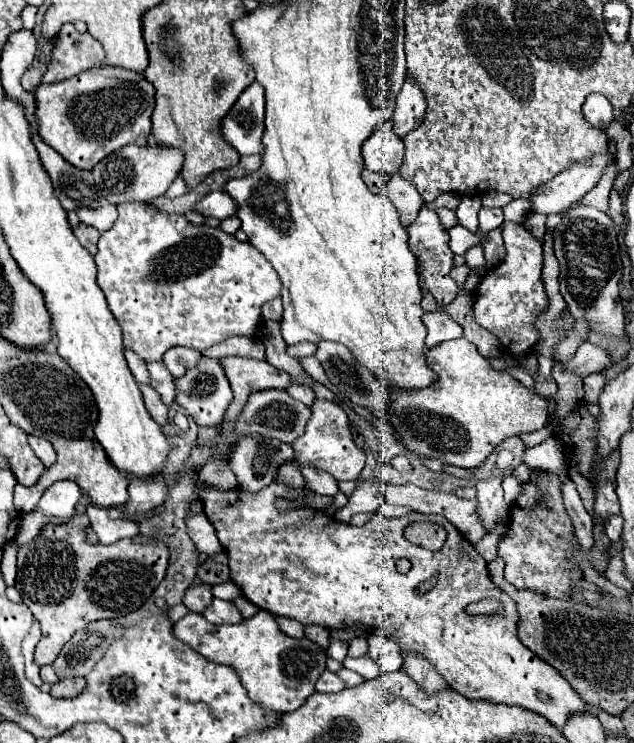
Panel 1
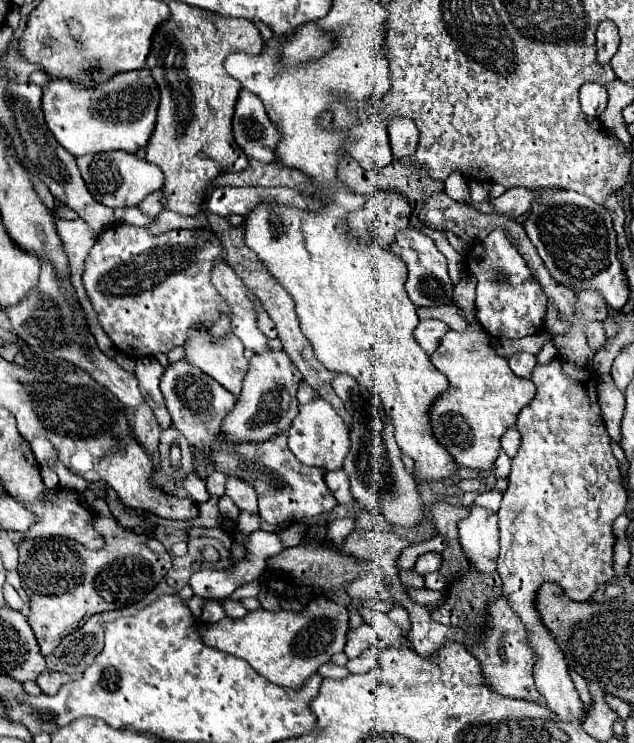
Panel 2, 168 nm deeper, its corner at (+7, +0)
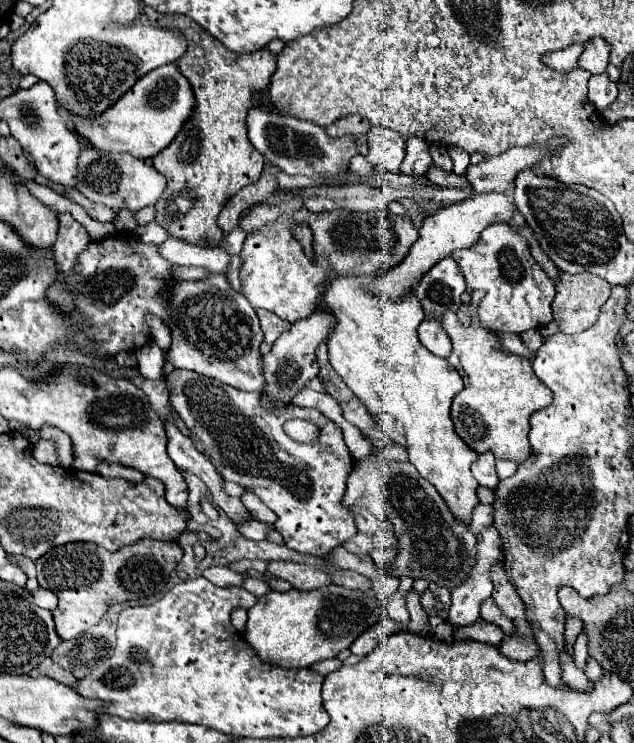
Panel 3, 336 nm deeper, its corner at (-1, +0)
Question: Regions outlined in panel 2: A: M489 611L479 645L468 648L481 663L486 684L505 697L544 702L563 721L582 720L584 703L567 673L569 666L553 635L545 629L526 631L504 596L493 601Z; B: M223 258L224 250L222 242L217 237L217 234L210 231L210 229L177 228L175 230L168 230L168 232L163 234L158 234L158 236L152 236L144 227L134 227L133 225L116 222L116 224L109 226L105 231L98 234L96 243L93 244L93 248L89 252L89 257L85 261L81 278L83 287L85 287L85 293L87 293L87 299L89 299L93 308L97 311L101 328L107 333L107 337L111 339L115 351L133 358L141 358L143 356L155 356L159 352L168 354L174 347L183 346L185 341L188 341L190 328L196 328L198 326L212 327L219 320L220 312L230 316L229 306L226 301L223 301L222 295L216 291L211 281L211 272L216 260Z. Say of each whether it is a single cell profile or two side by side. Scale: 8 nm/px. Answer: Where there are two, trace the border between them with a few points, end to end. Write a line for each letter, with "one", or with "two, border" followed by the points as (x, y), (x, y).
A: two, border (527, 631), (527, 644), (534, 653), (532, 676), (535, 688), (544, 701)
B: one

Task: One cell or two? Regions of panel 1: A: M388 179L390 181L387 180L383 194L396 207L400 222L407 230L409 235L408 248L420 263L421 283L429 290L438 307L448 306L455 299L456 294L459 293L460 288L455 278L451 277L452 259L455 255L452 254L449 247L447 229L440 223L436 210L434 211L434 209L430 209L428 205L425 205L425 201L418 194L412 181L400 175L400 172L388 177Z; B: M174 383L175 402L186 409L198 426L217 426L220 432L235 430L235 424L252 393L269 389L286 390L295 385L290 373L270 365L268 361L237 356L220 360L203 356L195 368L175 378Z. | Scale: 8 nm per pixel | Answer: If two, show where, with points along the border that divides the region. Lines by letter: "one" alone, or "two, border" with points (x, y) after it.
A: two, border (424, 204), (416, 213), (415, 218), (405, 227)
B: two, border (219, 360), (219, 364), (232, 391), (232, 400), (227, 406), (218, 426)

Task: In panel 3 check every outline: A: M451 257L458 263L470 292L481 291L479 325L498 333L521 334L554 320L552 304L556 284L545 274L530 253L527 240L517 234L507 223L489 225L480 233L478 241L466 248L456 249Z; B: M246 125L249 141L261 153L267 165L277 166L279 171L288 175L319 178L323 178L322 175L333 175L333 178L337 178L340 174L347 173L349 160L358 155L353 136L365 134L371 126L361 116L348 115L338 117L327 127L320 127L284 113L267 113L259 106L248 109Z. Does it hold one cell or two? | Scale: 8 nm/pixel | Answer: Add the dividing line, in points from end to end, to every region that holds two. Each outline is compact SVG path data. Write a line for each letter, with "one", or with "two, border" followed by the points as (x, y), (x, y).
A: one
B: two, border (324, 127), (324, 130), (332, 137), (339, 137), (344, 134), (352, 136)

